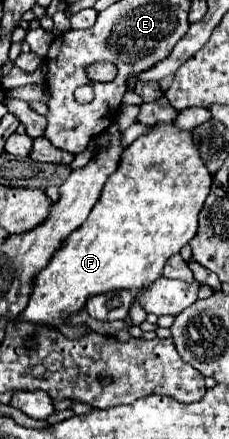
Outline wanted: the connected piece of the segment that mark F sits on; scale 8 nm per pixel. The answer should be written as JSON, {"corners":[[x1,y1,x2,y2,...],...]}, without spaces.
{"corners":[[169,122,155,124,147,134,139,136,123,152,115,174,111,174,105,182,89,218,63,242,47,268,37,274,33,282,33,294,27,308,23,310,21,320,57,328,75,312,83,310,89,296,119,288,133,290,135,294,143,286,151,286,151,282,155,282,155,278,163,274,167,258,177,254,193,238,193,234,197,234,197,216,211,190,211,180,213,176,205,168,205,162,201,160,199,150,193,142,193,130,179,130]]}

